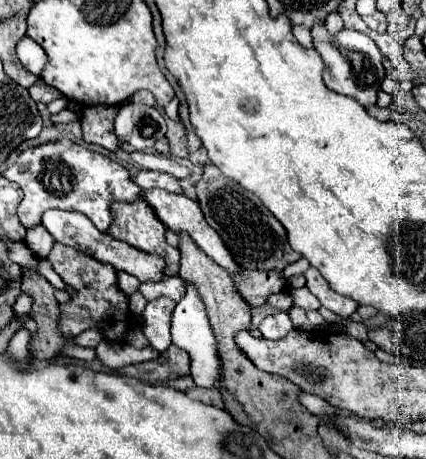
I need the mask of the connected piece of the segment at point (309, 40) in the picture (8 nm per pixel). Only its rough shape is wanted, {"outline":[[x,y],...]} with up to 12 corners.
{"outline":[[294,25],[293,34],[305,48],[313,48],[310,30],[302,25]]}

